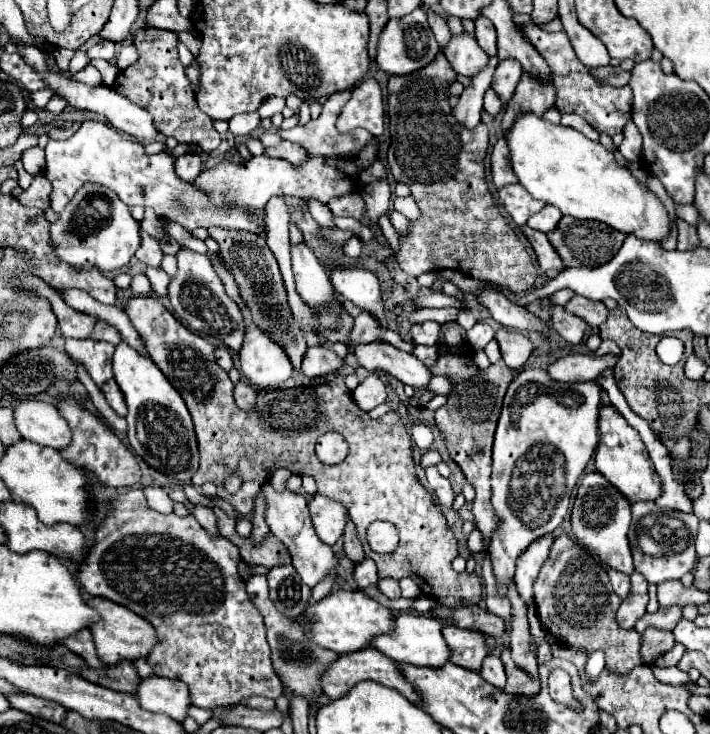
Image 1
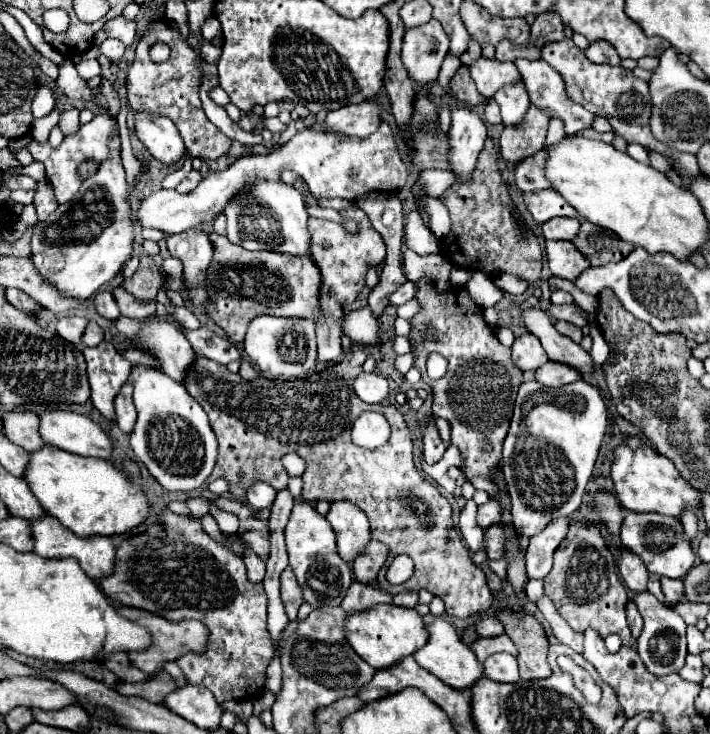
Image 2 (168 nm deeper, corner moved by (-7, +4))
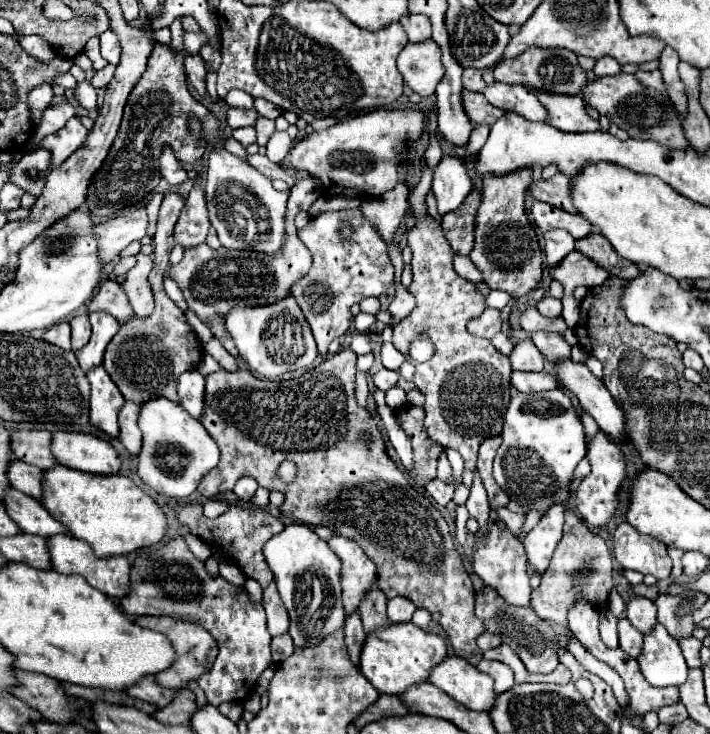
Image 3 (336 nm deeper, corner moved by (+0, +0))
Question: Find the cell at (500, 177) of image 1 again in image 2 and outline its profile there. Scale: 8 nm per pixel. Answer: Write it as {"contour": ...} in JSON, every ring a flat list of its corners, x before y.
{"contour":[[537,151,531,157,525,157,519,163,515,163,513,175,521,191,537,191,551,187,547,183,547,177,543,175,543,151]]}

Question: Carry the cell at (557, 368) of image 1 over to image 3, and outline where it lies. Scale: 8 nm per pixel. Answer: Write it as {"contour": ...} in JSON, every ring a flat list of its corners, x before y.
{"contour":[[512,371,510,385,518,389,520,393,536,393,536,391,548,391,556,387,556,381,546,373,522,373]]}

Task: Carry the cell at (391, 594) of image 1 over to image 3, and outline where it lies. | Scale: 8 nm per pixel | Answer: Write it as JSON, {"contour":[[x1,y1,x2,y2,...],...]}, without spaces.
{"contour":[[396,597,388,601,388,619,390,623,408,623,412,619,412,613,416,611,414,603,404,597]]}

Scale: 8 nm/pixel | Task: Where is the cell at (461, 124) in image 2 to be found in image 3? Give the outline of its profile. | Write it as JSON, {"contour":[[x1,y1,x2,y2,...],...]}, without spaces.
{"contour":[[442,157,440,165,436,167,432,191,436,195,436,205,440,215,456,211,470,193,472,181,466,171,466,163,468,163,466,159]]}

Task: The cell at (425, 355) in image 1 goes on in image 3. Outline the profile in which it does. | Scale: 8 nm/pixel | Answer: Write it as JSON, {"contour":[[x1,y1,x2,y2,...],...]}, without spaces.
{"contour":[[380,369,380,371,376,371,376,373,372,375,372,381,374,381,374,385,376,385,378,389,382,389,382,391,388,391,390,387,394,387,394,385,396,385,398,377,400,377,400,373,398,373,398,371]]}

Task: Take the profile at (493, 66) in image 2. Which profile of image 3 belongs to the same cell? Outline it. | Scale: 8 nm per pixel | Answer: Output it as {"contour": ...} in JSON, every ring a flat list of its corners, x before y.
{"contour":[[506,83,488,85,482,95,502,111,516,111,520,117,542,123,548,121,548,111,538,101,532,91,524,91,524,87,508,87]]}

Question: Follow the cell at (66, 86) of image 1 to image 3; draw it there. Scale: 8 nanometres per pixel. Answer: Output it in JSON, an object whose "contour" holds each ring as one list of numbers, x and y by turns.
{"contour":[[164,147,164,155,160,159,160,173,162,177,170,183,170,185,182,185,184,181,188,181,188,173,182,167,182,163,172,155,170,147]]}

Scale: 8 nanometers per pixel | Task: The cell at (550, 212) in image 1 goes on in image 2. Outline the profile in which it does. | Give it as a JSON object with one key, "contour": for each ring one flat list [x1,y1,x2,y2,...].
{"contour":[[557,217,557,219,545,221,541,225,541,231,545,239,571,241,573,235,579,231,579,217]]}

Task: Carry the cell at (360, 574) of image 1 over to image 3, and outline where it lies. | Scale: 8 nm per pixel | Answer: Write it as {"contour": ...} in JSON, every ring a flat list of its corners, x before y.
{"contour":[[354,613,354,615,350,615,346,619,344,633,346,633,346,647,348,647,350,661,358,667,360,665,360,651,362,651,364,639,366,639,366,633,364,633,364,627,360,623,360,615,358,613]]}

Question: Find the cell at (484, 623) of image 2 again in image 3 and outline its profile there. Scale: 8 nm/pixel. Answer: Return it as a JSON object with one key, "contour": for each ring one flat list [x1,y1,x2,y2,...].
{"contour":[[482,633,480,637,478,637,478,647,482,649,482,651,488,651,488,649,494,649,494,647,498,647,498,645,502,645,502,639,498,637,498,635,492,635,492,633]]}

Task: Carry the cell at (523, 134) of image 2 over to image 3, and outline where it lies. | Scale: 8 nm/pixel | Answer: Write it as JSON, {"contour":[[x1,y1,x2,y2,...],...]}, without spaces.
{"contour":[[514,171,512,175,504,175,500,179,482,181,482,199,474,231,476,241,470,251,470,259,484,273,488,287,502,289,514,299,520,299,528,291,536,289,542,279,542,249,524,207,530,183,532,171]]}

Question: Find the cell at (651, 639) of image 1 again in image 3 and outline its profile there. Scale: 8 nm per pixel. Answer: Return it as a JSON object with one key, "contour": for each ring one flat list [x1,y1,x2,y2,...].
{"contour":[[656,625,652,635,644,637,644,649,638,659,646,681,654,687,682,685,688,677,688,667,678,647,678,641]]}

